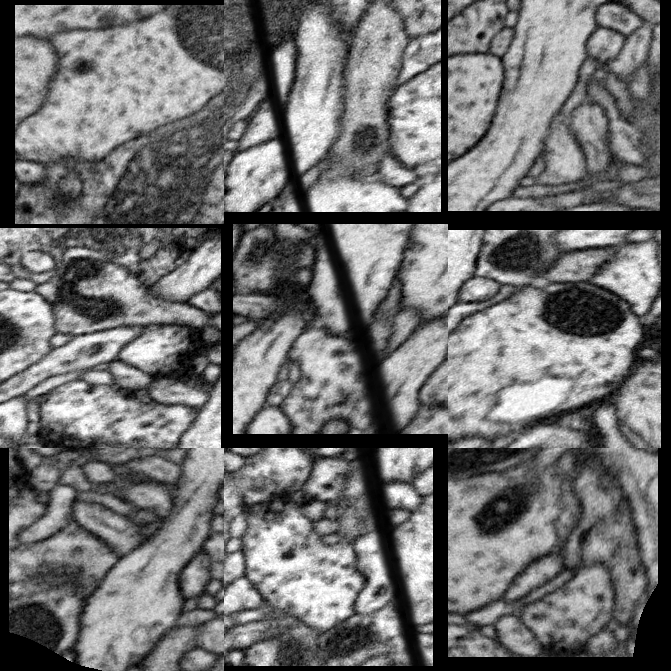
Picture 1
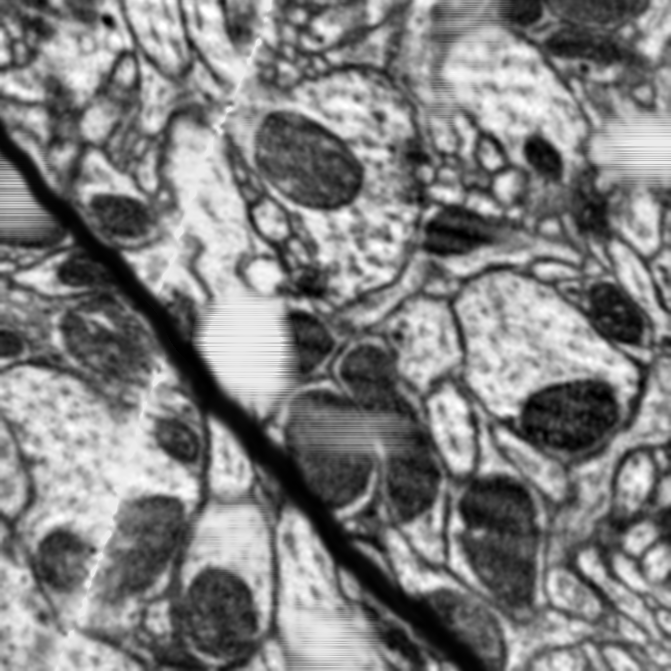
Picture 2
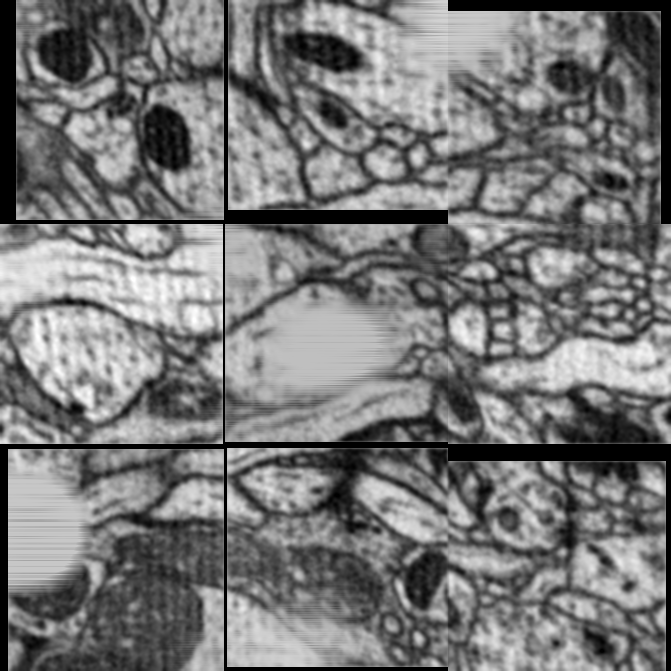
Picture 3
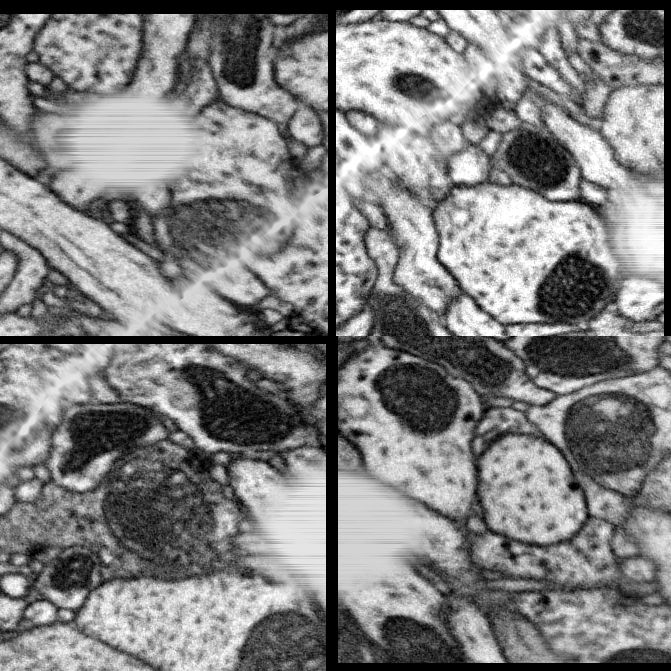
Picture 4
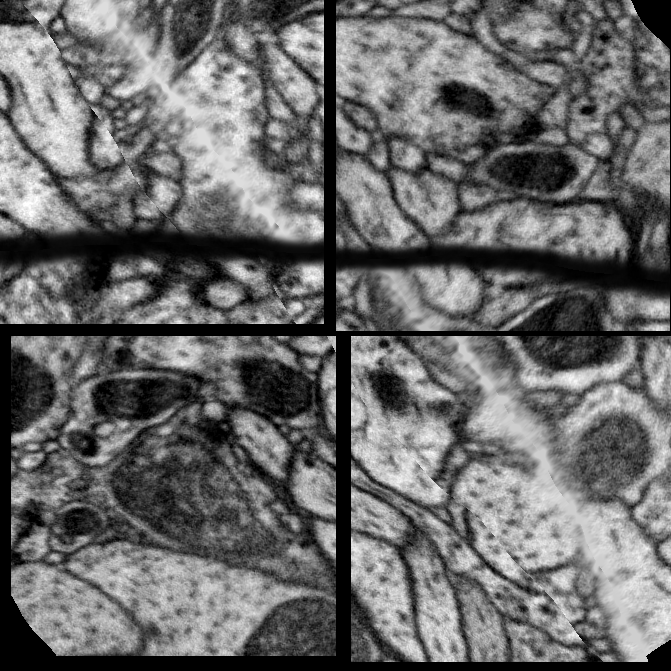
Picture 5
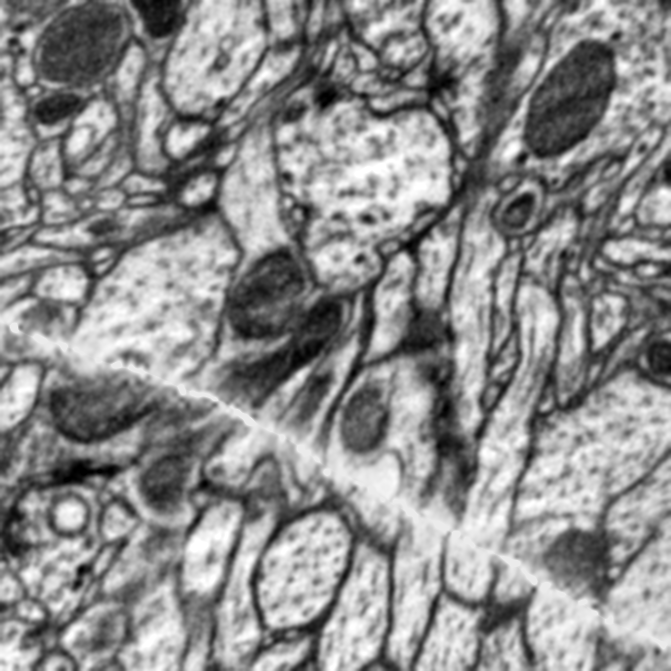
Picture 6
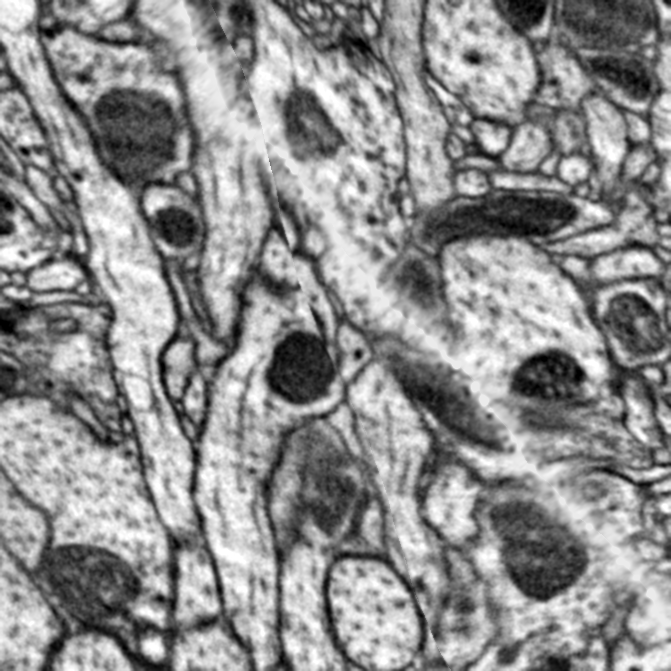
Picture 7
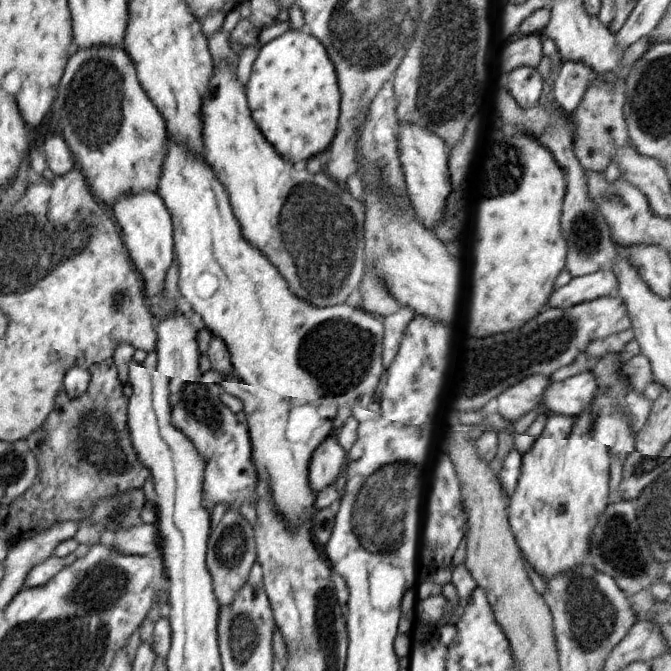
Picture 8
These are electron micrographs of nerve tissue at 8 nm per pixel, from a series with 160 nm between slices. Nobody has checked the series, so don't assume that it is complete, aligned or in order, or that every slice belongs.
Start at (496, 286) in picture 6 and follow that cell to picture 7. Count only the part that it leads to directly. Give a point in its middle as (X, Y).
(195, 399)

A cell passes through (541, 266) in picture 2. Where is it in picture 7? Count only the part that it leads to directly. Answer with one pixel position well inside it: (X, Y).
(634, 225)

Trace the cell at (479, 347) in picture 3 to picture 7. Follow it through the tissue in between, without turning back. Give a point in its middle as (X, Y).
(282, 264)

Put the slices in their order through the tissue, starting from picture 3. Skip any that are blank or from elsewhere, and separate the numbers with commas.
3, 1, 5, 4, 2, 8, 7, 6

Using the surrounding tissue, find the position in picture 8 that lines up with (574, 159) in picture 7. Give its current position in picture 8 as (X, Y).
(629, 373)

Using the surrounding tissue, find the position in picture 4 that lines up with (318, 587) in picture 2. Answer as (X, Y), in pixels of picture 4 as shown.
(487, 583)

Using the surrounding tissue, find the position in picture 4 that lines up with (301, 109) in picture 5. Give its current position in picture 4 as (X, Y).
(317, 143)

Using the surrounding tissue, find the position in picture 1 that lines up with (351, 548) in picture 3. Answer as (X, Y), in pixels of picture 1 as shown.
(161, 235)

